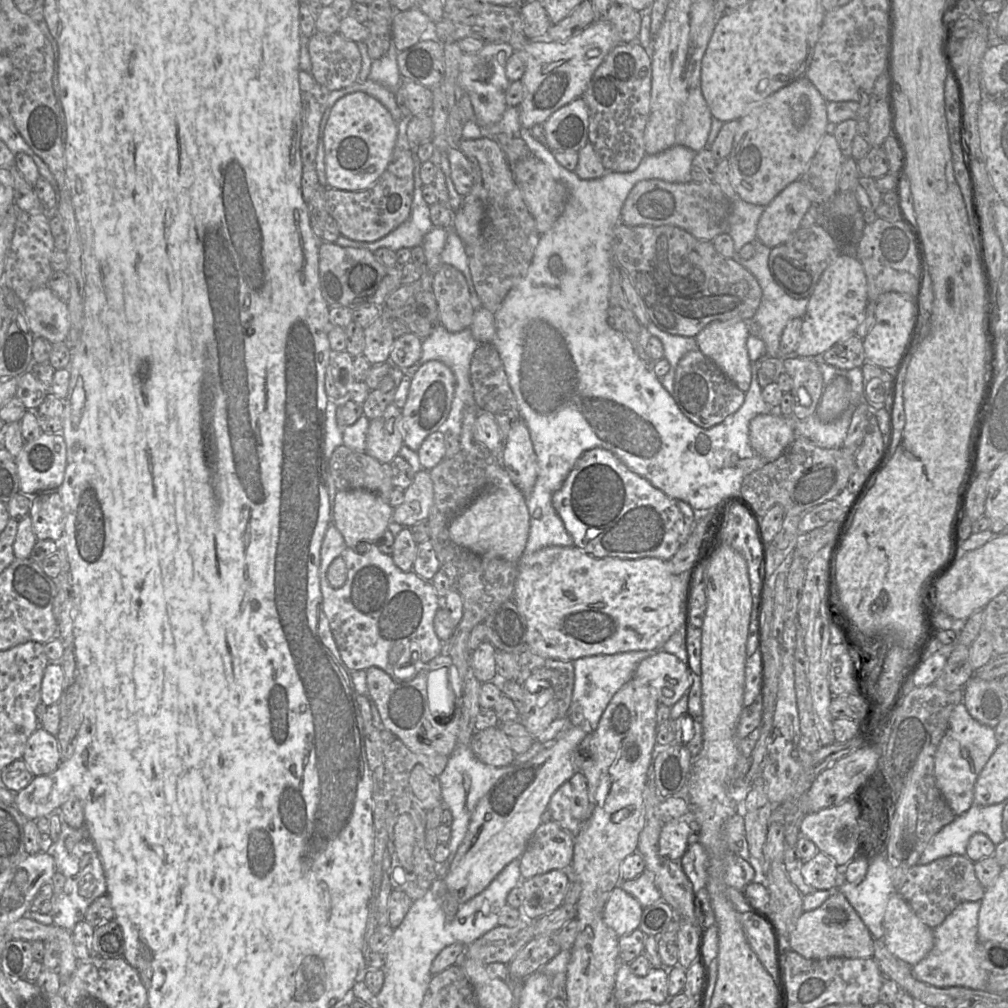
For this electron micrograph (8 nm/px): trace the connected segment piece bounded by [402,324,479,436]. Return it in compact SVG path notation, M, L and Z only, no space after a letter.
M442 324L435 331L422 340L420 359L408 369L404 370L404 375L410 377L426 362L438 360L445 364L455 376L455 391L452 400L451 410L446 421L440 426L439 430L443 434L450 432L456 436L460 436L463 412L466 406L473 403L473 388L470 381L470 364L472 356L479 346L479 343L474 339L471 329L468 327L460 332L449 332Z

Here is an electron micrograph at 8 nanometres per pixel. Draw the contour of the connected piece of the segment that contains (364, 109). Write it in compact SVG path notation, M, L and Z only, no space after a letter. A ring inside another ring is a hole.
M355 91L341 97L330 112L324 131L324 163L327 186L361 191L372 186L386 170L402 126L376 98Z

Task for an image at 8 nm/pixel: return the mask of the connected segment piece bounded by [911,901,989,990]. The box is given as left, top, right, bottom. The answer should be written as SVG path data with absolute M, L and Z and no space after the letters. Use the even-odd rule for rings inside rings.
M981 901L959 904L935 929L934 946L928 955L911 967L912 975L919 981L938 988L966 987L987 990L989 974L980 968L976 960L978 944L978 915Z

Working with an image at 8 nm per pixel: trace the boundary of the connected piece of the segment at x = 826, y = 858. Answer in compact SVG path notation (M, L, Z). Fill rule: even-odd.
M818 851L812 859L803 862L801 873L814 890L828 890L836 886L837 866L831 856Z

